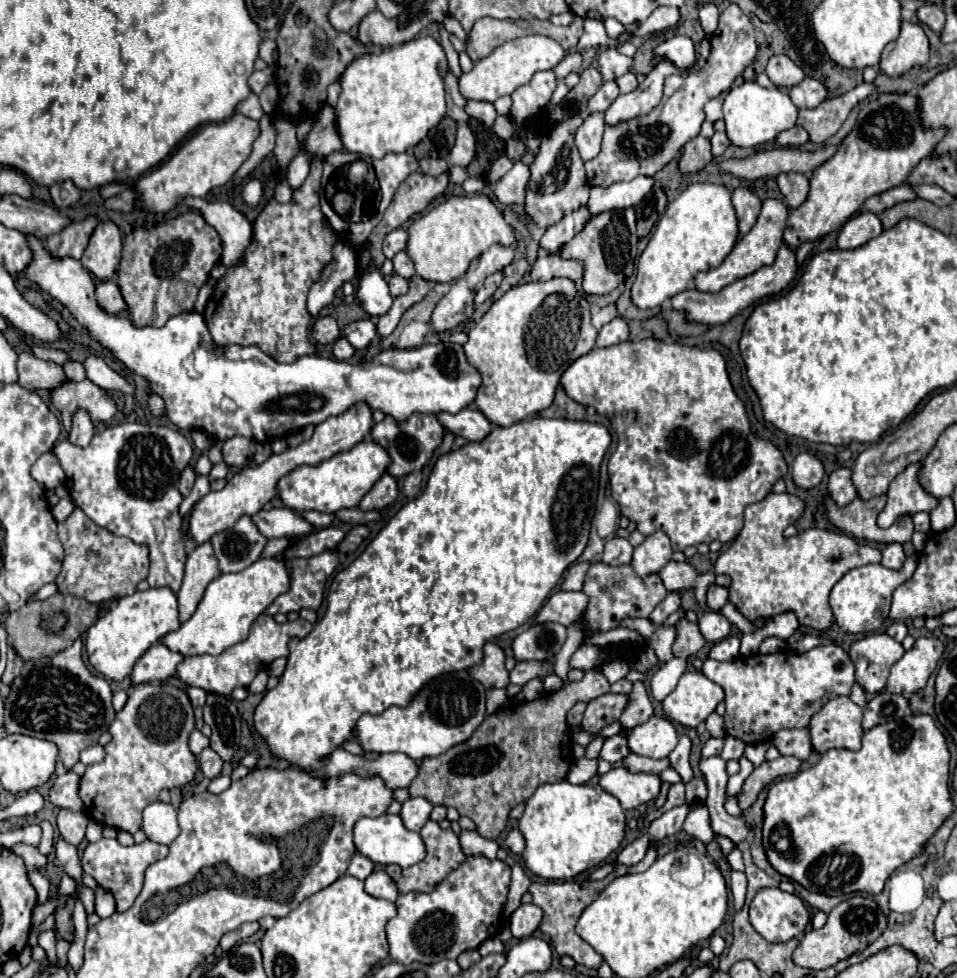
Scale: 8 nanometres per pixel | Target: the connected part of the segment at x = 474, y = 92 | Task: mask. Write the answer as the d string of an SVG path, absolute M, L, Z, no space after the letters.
M532 34L532 36L524 36L524 38L514 38L514 40L498 46L490 56L476 62L472 72L462 74L460 92L466 100L494 102L500 96L512 94L518 86L528 84L538 70L552 70L564 56L566 56L566 50L548 36Z

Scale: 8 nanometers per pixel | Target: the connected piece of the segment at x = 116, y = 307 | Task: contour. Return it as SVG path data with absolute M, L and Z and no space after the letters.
M110 280L96 284L96 302L108 314L118 314L126 310L126 302L120 294L120 288L116 286L116 282L110 282Z

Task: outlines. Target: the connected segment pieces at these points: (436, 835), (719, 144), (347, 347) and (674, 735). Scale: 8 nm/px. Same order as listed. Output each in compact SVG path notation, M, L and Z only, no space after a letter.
M428 820L426 826L420 830L420 836L424 838L424 844L426 844L426 858L410 868L400 868L400 866L386 866L386 872L394 878L394 882L398 884L398 890L402 894L406 892L430 892L438 882L442 882L452 870L456 870L460 866L460 862L466 858L462 848L460 848L460 842L458 842L458 836L452 832L452 830L442 830L438 826L438 822L434 820Z
M716 132L716 134L710 138L710 142L712 142L712 154L714 154L714 158L722 156L724 150L730 146L730 140L728 140L726 132Z
M342 336L342 338L338 338L336 340L336 344L334 344L334 356L338 358L338 360L348 360L348 358L352 358L354 356L354 348L352 348L352 344Z
M652 716L648 722L628 732L628 746L634 754L664 758L678 744L678 732L668 718Z

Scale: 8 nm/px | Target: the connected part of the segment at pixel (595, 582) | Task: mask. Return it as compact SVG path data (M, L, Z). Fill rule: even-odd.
M592 562L582 588L590 602L586 608L586 628L588 632L608 632L620 624L624 616L650 616L650 612L666 598L668 590L664 588L658 574L638 578L630 566L608 566L604 562Z

